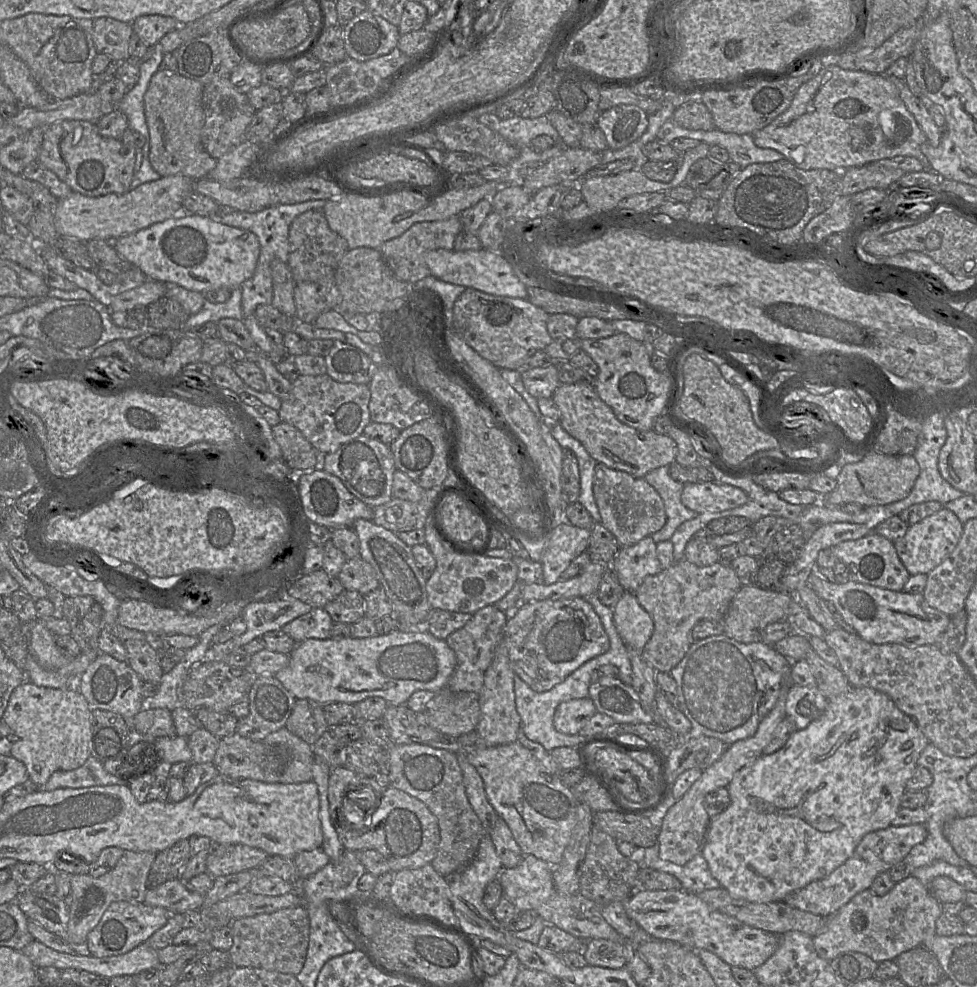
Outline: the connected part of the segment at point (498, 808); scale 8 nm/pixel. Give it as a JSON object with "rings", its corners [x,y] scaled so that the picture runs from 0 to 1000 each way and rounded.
{"rings":[[[529,751],[506,757],[481,758],[478,760],[478,769],[492,786],[502,815],[522,839],[536,866],[546,866],[565,878],[570,877],[591,834],[593,814],[585,800],[576,794],[573,786],[561,781],[542,760]]]}

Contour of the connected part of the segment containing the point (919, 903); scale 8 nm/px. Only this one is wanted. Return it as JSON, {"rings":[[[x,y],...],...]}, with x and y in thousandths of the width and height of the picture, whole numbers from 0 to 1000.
{"rings":[[[931,887],[917,895],[906,908],[899,908],[892,901],[887,901],[873,909],[857,924],[843,928],[846,929],[845,937],[832,949],[833,959],[838,970],[849,975],[866,965],[885,967],[898,976],[916,973],[924,965],[944,958],[948,951],[958,946],[958,933],[964,924],[964,916],[941,891]]]}

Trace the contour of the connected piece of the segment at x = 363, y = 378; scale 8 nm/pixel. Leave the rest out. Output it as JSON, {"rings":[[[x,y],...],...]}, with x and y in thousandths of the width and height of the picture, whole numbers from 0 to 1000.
{"rings":[[[342,344],[342,350],[332,362],[335,379],[348,388],[377,390],[387,371],[368,354]]]}

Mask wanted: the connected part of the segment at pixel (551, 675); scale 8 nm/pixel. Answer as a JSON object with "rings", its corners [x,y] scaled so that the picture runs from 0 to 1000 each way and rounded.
{"rings":[[[598,606],[533,611],[513,639],[521,673],[548,701],[558,701],[575,692],[601,670],[620,662],[624,648],[607,614]]]}

